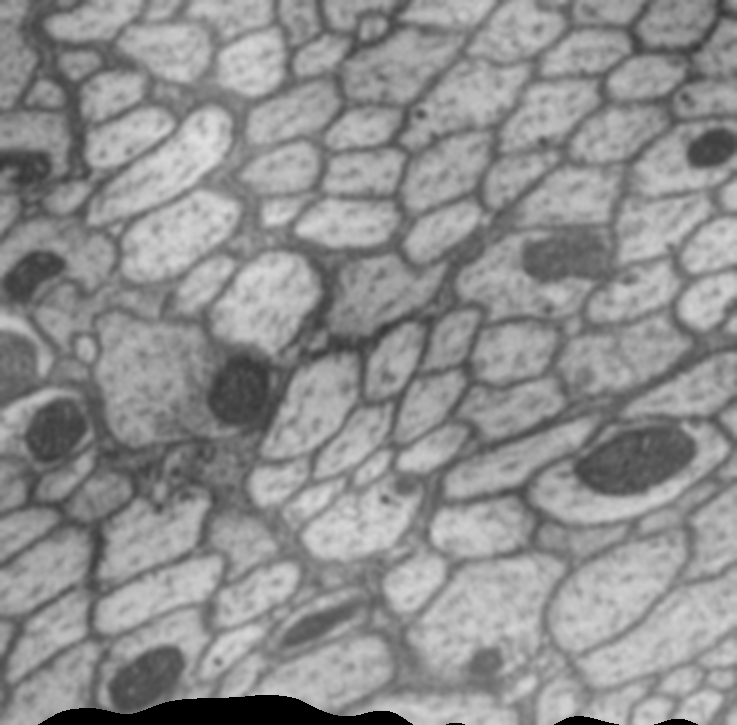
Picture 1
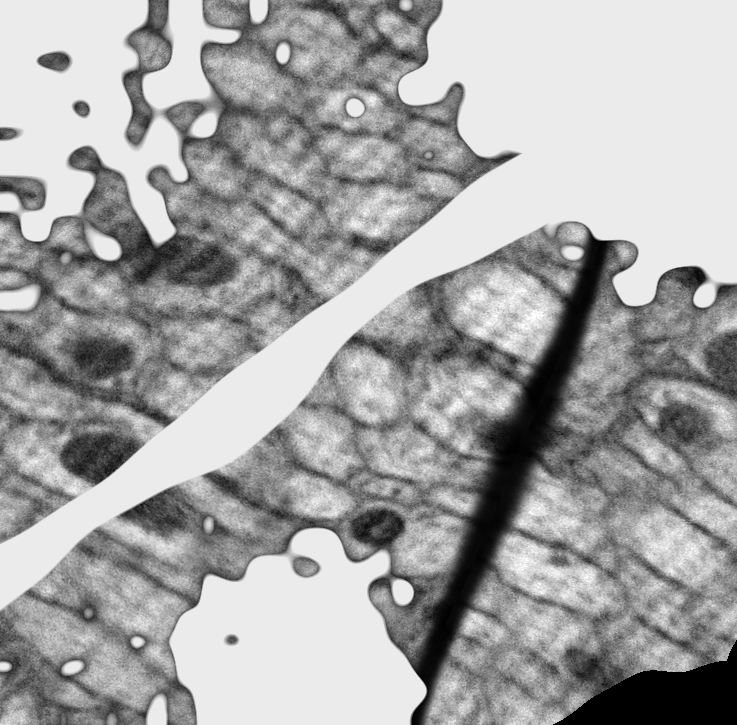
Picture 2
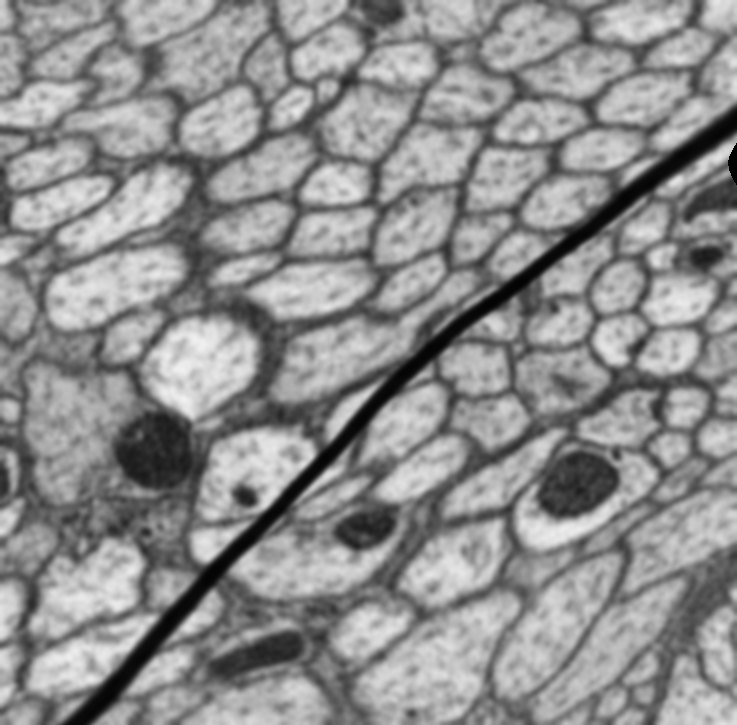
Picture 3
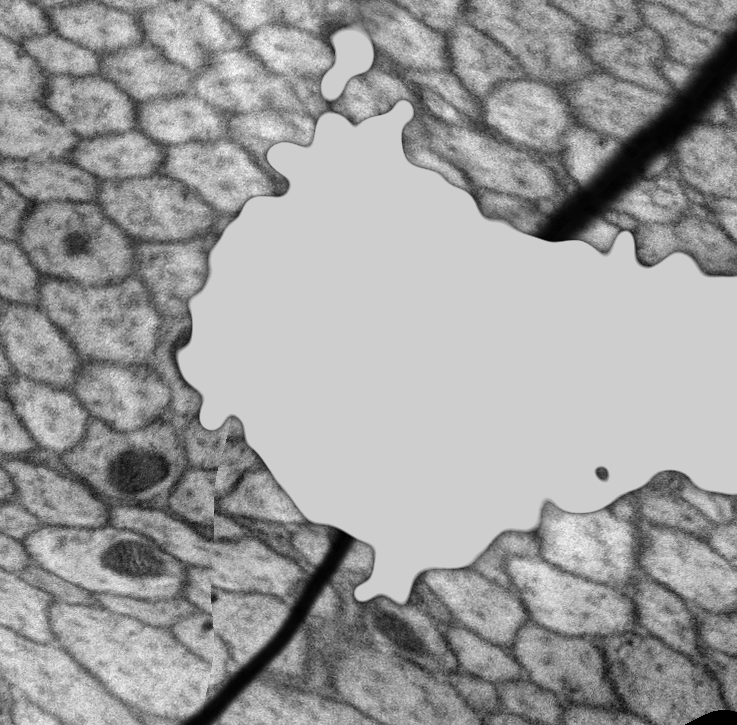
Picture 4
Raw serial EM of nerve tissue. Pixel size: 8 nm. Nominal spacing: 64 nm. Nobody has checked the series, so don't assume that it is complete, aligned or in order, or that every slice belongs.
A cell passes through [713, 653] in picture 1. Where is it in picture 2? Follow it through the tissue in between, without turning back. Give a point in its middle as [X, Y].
[58, 690]

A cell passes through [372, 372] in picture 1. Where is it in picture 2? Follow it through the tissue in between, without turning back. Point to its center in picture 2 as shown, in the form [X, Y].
[370, 387]

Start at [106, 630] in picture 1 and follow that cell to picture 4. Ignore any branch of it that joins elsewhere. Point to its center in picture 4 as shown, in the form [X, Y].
[579, 608]

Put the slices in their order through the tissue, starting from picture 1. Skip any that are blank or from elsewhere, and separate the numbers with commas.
1, 3, 2, 4

